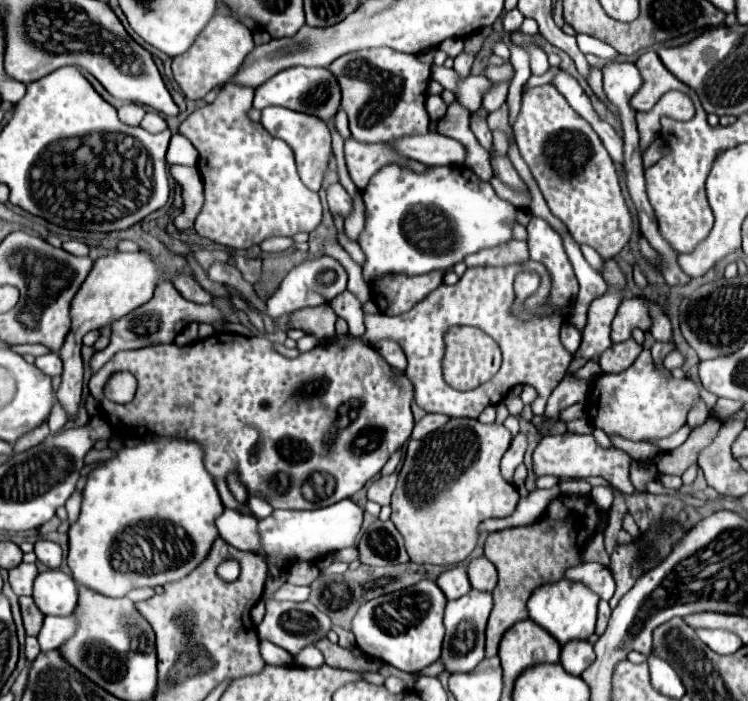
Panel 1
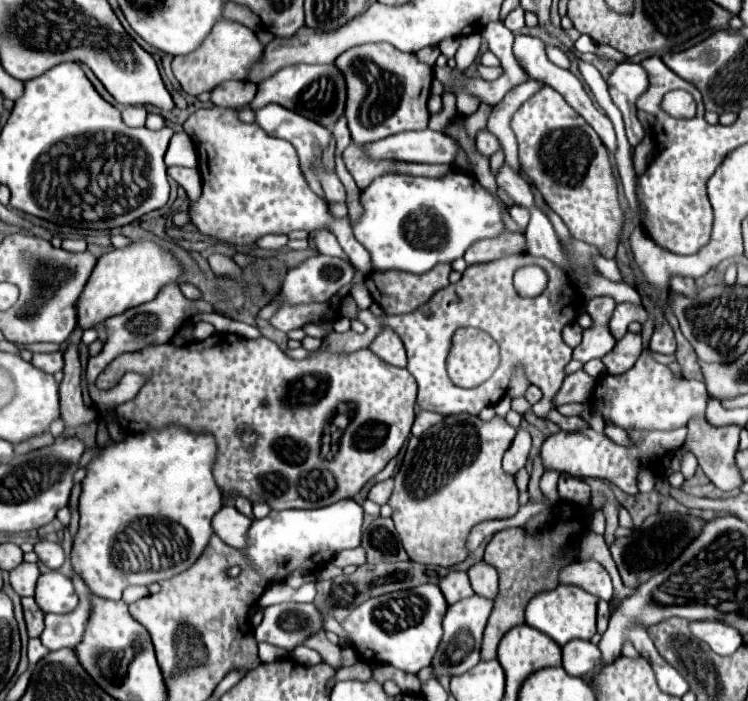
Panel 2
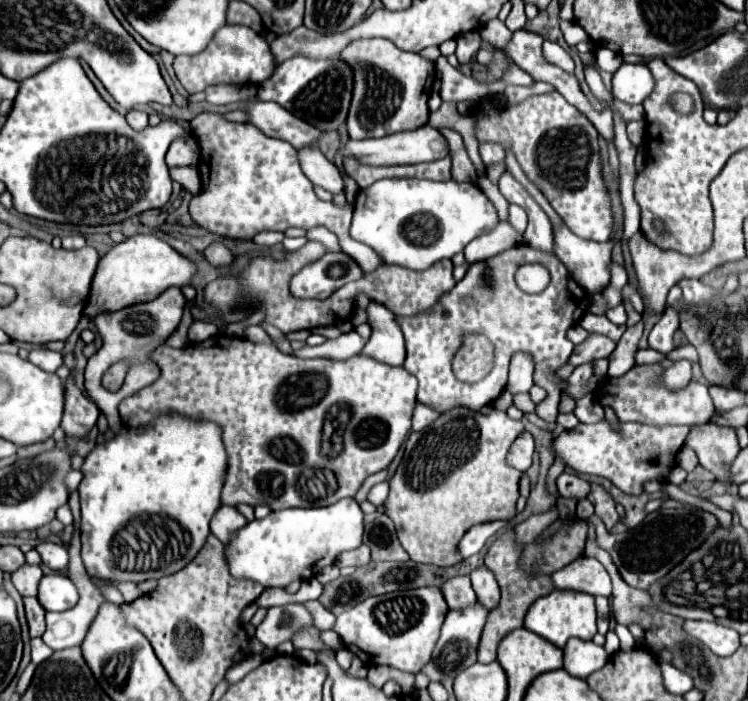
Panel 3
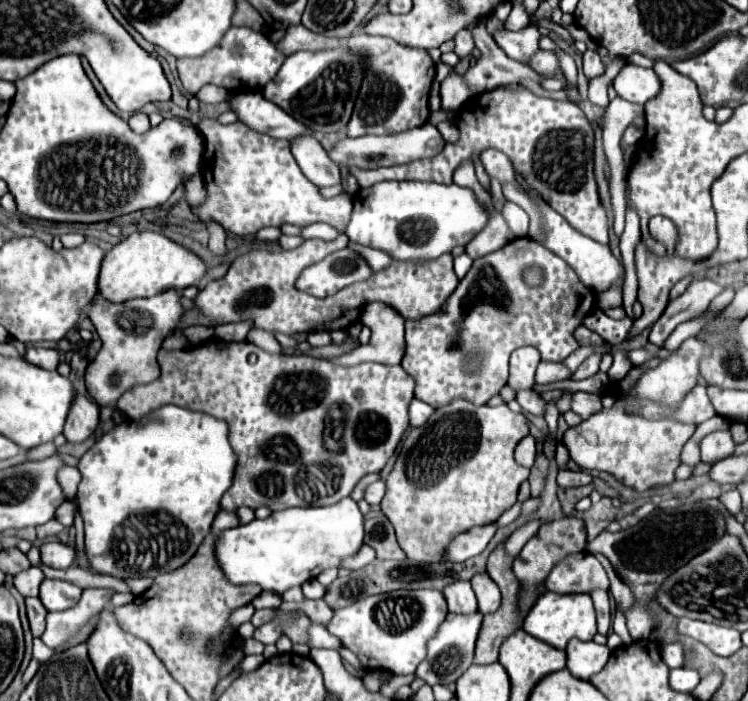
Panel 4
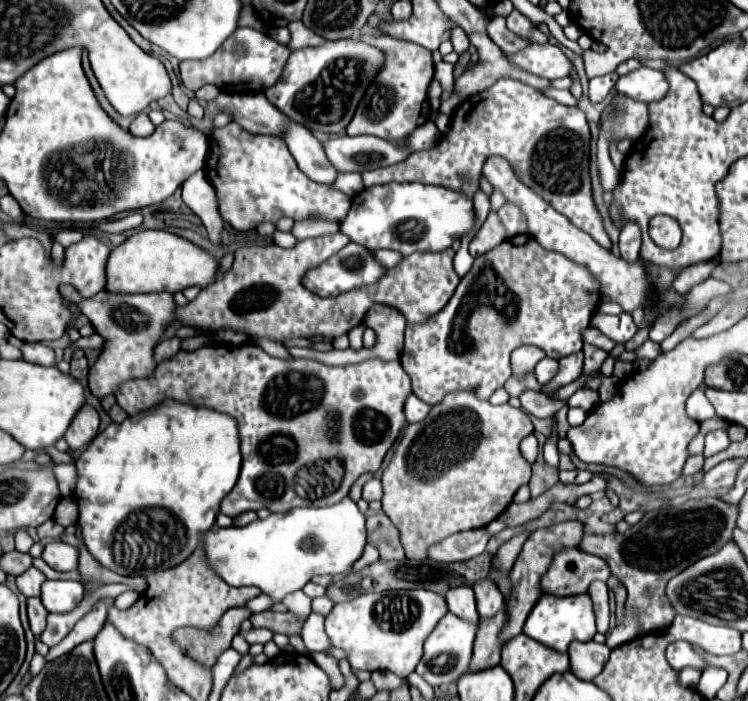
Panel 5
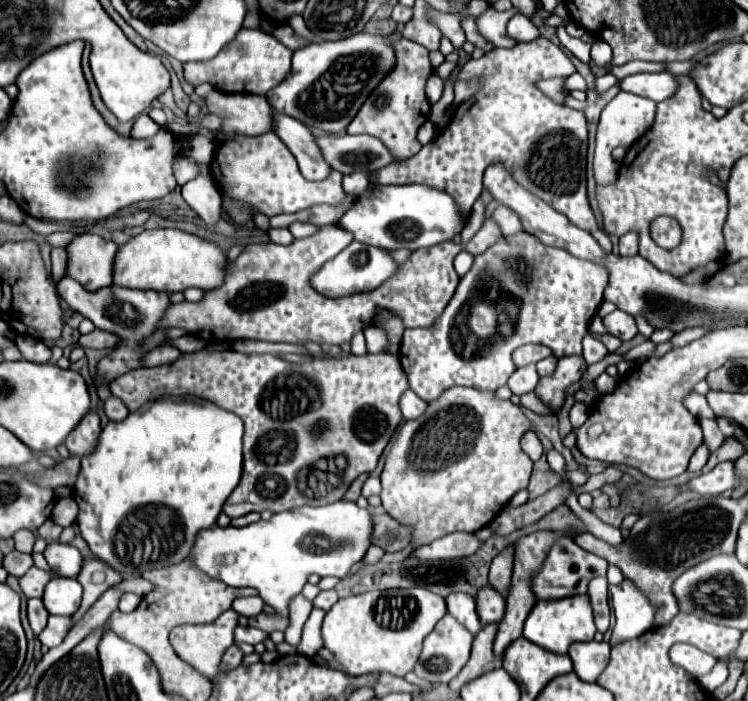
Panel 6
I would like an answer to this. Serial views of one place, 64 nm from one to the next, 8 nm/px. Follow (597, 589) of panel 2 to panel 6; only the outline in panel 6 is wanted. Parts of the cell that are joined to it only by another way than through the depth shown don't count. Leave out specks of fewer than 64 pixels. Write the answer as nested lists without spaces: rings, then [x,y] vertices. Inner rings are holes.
[[[572,538],[558,540],[552,546],[540,572],[534,576],[532,590],[534,590],[536,598],[542,598],[542,600],[558,600],[558,598],[566,598],[566,596],[586,594],[588,582],[596,576],[606,576],[606,570],[608,570],[608,562],[604,558],[600,558],[596,554],[588,554]]]

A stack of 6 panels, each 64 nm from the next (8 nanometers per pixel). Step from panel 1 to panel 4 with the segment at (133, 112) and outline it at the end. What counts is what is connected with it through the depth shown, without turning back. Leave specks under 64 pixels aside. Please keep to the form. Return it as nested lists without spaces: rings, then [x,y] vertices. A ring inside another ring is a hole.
[[[134,112],[130,118],[128,118],[128,124],[134,132],[138,134],[144,134],[150,130],[150,122],[148,122],[148,116],[144,112]]]

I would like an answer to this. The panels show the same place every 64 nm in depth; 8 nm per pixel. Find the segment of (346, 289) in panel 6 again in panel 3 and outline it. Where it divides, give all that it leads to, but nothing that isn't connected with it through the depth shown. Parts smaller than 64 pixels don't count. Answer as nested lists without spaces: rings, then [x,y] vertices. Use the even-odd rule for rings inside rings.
[[[344,252],[324,254],[320,260],[306,264],[292,276],[290,292],[298,298],[324,300],[340,286],[358,278],[362,278],[362,270],[350,256]]]

